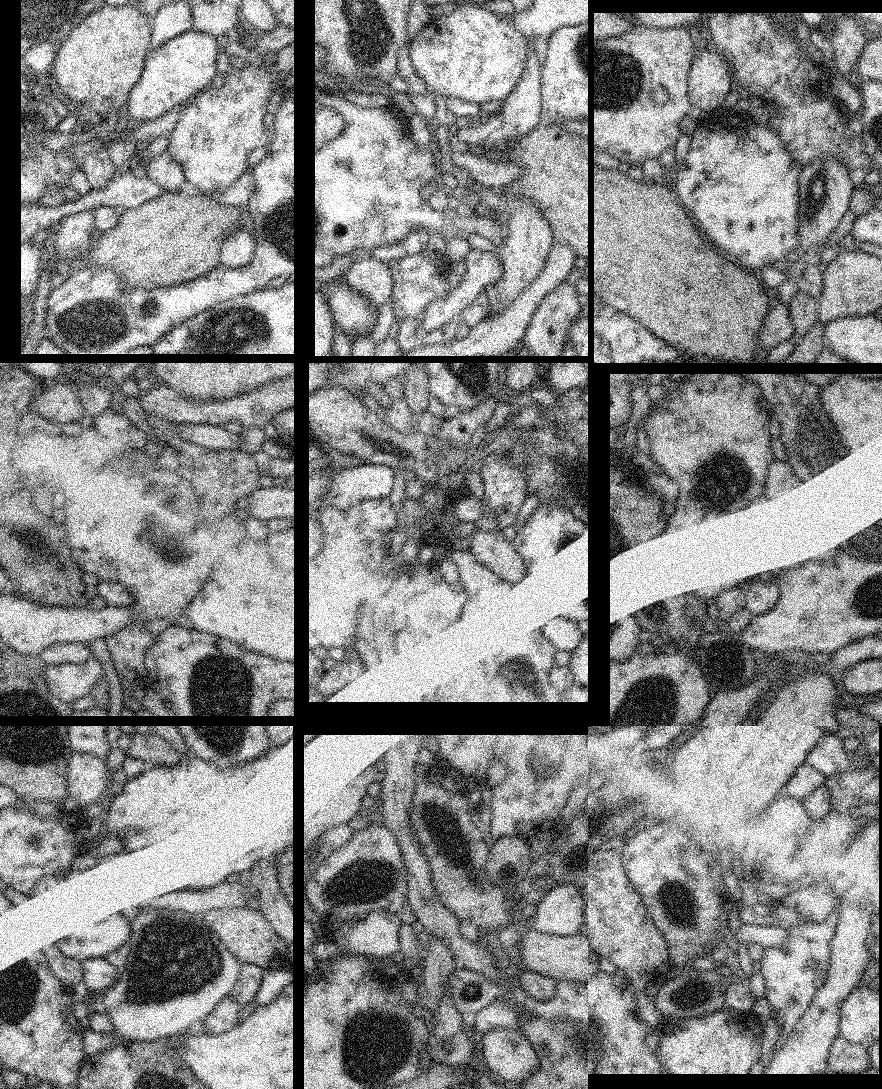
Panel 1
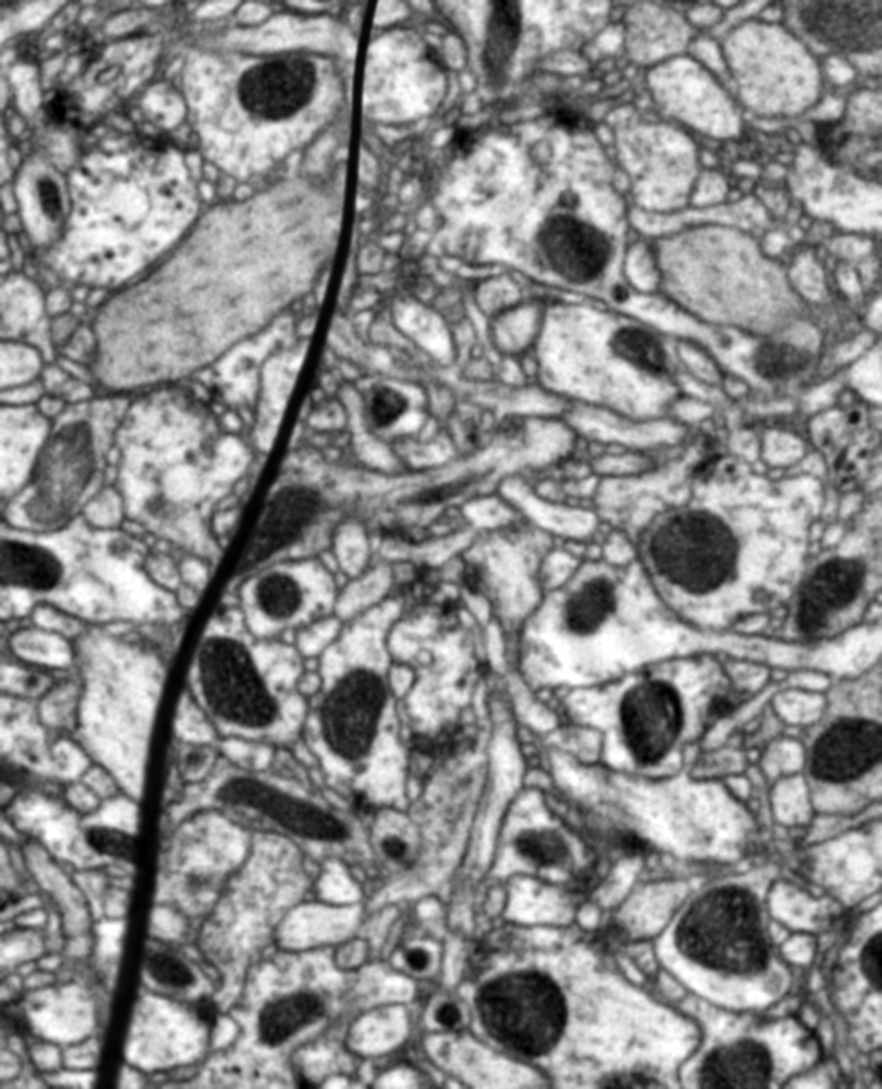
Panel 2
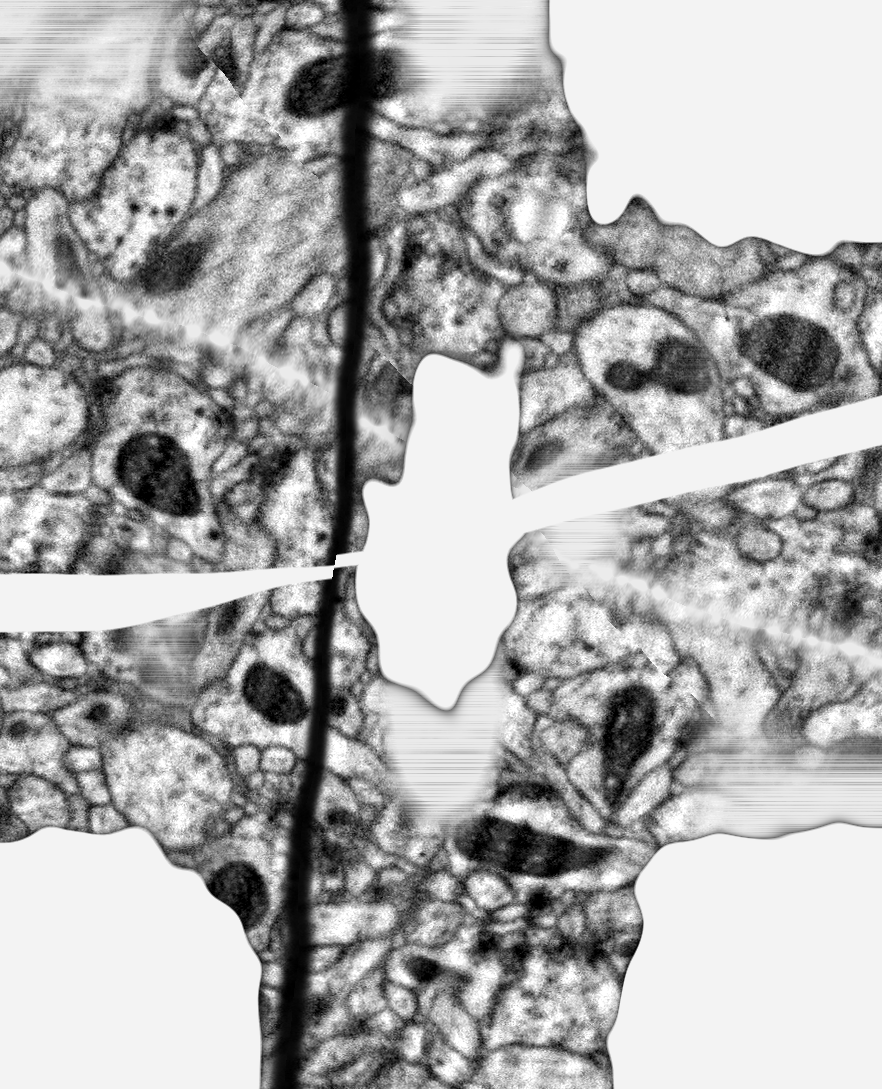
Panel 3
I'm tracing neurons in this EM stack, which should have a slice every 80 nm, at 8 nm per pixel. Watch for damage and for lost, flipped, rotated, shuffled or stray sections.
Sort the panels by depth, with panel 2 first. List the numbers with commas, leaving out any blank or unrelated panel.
2, 1, 3

